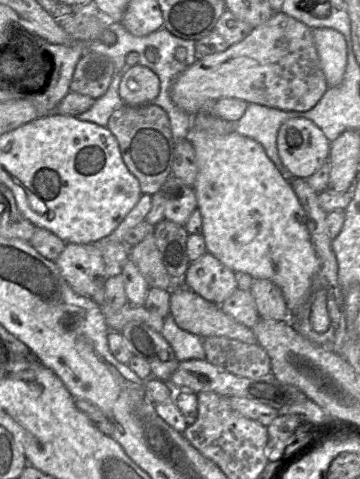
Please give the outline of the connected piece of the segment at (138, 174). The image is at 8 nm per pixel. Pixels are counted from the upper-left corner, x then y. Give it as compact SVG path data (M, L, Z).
M154 103L123 105L109 118L108 130L118 141L123 161L139 181L142 195L154 195L172 176L175 142L168 114Z

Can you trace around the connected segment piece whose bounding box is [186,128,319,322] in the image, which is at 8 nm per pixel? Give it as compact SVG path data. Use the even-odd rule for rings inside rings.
M191 128L188 132L188 135L186 137L186 139L188 139L191 144L194 147L195 150L195 154L196 154L196 161L197 161L197 167L198 167L198 176L196 178L196 183L194 185L194 190L195 190L195 194L196 194L196 199L197 199L197 209L200 210L201 213L201 217L202 217L202 224L203 224L203 237L205 240L205 244L206 244L206 250L208 253L210 253L211 255L213 255L215 258L217 258L224 266L226 266L227 268L229 268L230 270L232 270L235 273L246 273L249 274L250 276L252 276L255 280L259 280L259 279L265 279L265 280L269 280L271 282L273 282L274 284L276 284L282 291L287 308L289 310L289 322L290 322L290 315L293 317L298 309L300 308L300 306L305 302L305 300L308 298L309 294L310 294L310 289L312 287L312 282L313 282L313 278L315 276L315 274L317 273L318 269L319 269L319 259L317 257L317 254L315 252L315 249L312 245L311 239L310 239L310 233L308 231L307 228L307 223L306 223L306 215L305 215L305 211L303 209L303 206L301 205L298 197L296 196L293 188L290 185L290 182L288 181L286 175L282 172L279 171L276 166L274 165L274 163L269 159L269 157L267 156L264 148L262 147L261 144L259 144L257 141L242 136L240 134L238 134L236 131L234 131L233 133L229 134L229 135L225 135L225 136L215 136L215 135L211 135L208 134L205 131L199 131L196 130L194 128Z

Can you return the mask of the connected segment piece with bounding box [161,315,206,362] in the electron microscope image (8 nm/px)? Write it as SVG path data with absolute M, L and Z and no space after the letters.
M171 315L164 319L161 334L171 345L179 362L205 360L203 338L179 328Z

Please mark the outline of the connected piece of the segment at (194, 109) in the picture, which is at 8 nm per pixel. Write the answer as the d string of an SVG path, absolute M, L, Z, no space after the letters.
M274 12L242 41L187 67L174 81L170 97L179 109L191 116L197 114L207 100L221 98L304 112L312 109L327 89L313 29L283 12Z

